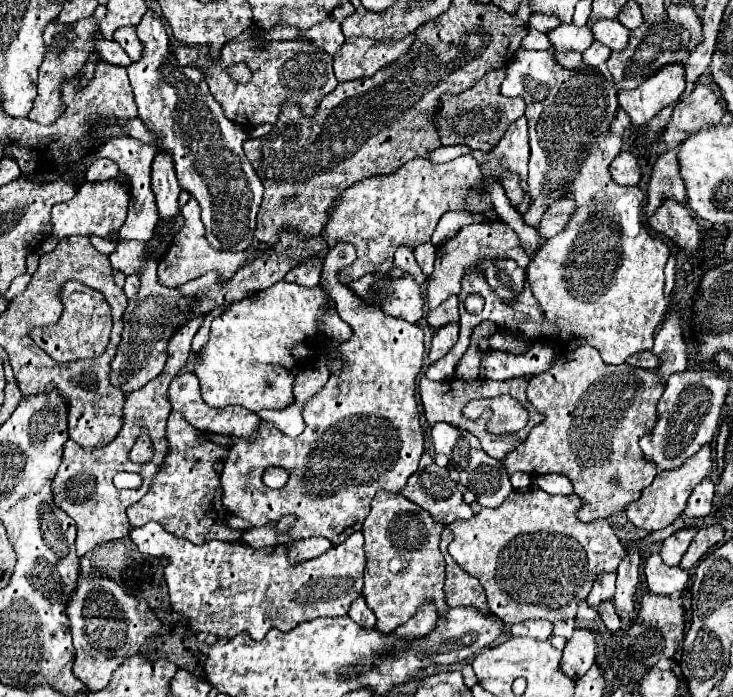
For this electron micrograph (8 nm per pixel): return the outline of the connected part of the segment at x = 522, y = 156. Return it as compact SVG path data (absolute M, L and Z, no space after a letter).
M520 117L516 123L510 125L508 133L498 141L496 149L492 153L480 153L472 151L476 161L488 163L496 179L500 179L500 169L506 167L514 173L520 173L522 177L522 189L524 189L524 201L520 203L520 213L526 213L530 205L530 195L528 195L528 185L526 185L526 163L530 157L530 147L528 147L528 121L526 117Z

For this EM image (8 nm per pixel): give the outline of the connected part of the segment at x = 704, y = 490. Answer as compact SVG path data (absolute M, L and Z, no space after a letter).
M704 479L700 485L694 487L688 505L684 509L686 517L706 517L712 511L712 499L714 499L714 483L712 479Z

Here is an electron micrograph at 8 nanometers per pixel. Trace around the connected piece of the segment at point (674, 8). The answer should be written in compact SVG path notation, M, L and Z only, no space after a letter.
M668 5L668 17L690 31L690 41L694 41L695 51L698 43L702 43L702 21L696 17L690 5Z

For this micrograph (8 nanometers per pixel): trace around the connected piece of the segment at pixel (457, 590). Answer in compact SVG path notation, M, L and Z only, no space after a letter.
M446 527L440 541L440 551L446 559L446 597L450 607L478 607L482 611L486 609L486 595L480 585L480 581L472 575L468 575L448 553L448 545L452 543L452 531Z

